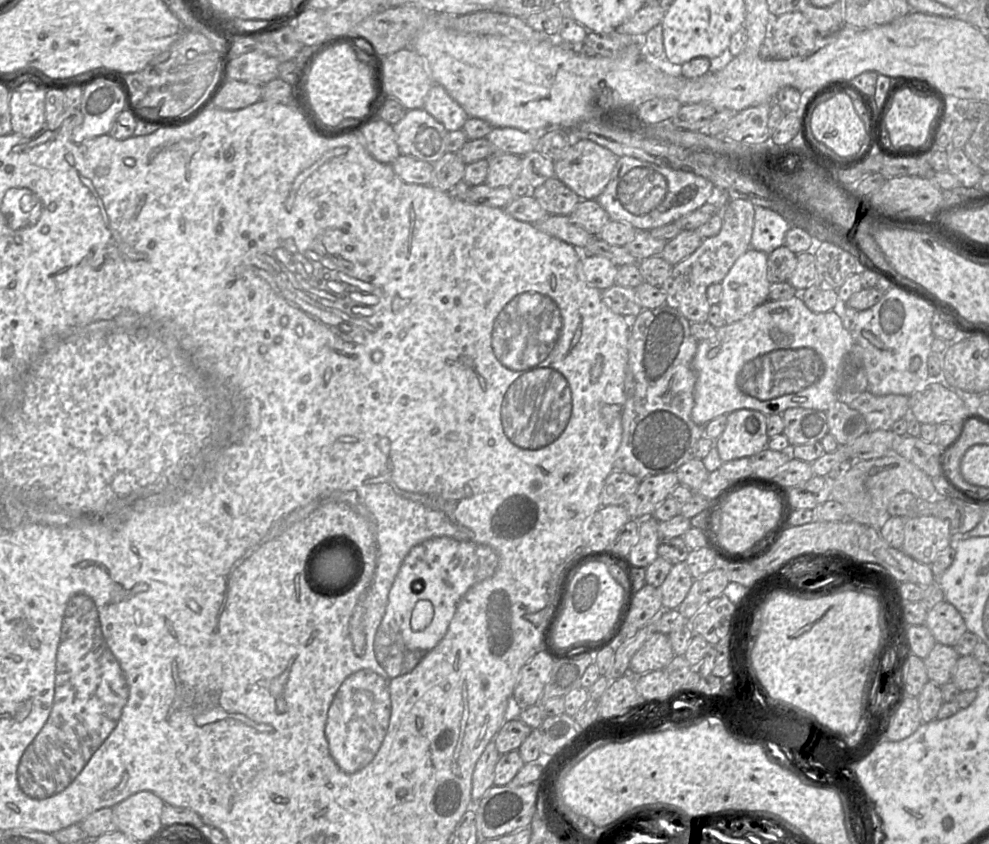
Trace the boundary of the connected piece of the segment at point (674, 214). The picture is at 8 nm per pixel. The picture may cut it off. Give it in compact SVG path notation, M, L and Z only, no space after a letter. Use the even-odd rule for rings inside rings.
M630 156L619 157L604 191L597 202L611 220L631 224L637 231L674 223L715 197L715 187L709 180L689 170L659 166Z

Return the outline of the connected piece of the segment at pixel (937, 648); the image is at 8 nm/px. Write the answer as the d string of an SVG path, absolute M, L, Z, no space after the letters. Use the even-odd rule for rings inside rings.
M936 643L924 659L929 680L938 686L950 682L959 657L953 646Z

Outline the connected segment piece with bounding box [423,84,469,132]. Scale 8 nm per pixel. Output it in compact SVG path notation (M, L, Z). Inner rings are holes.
M434 84L430 89L423 109L442 123L448 132L462 129L469 118L466 111L439 84Z

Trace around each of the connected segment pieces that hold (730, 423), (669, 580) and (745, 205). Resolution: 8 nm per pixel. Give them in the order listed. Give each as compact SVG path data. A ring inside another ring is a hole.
M750 409L736 410L727 415L727 424L715 440L720 459L727 462L750 458L768 445L767 416Z
M686 562L674 564L659 587L663 609L677 609L685 599L693 580Z
M729 199L721 214L720 232L703 239L689 257L674 265L670 276L660 286L666 293L665 304L679 311L690 323L707 321L711 306L707 299L707 288L711 284L721 283L736 260L750 248L755 206L744 199Z

